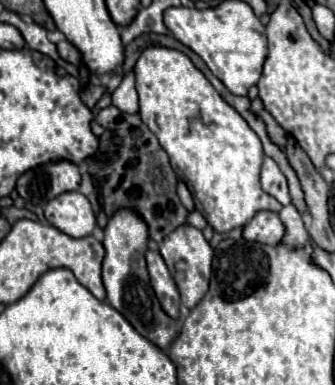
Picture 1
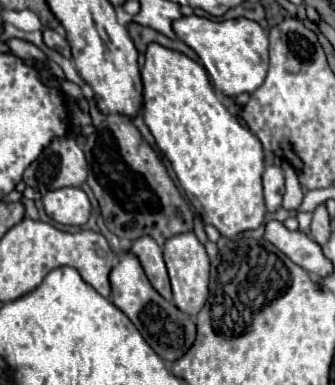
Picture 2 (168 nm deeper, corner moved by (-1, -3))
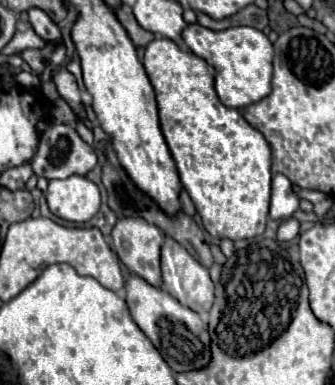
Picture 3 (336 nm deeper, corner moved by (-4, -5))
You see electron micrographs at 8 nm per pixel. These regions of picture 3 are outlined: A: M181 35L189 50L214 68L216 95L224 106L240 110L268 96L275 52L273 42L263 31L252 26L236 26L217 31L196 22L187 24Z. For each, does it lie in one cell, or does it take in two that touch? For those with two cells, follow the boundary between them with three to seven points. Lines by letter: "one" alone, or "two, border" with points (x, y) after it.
A: one

